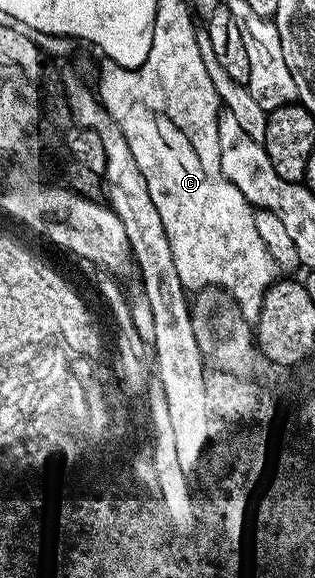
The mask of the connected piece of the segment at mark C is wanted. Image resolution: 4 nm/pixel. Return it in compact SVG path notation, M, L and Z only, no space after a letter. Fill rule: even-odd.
M197 35L191 38L191 42L175 42L175 38L151 38L149 56L145 64L141 64L136 70L125 68L117 64L112 58L103 58L99 66L99 88L97 84L97 95L100 102L113 116L113 120L120 125L121 132L124 133L125 140L128 141L129 149L133 152L133 159L137 160L137 167L141 168L141 173L145 176L145 181L149 186L149 194L153 204L156 205L157 212L160 213L161 221L164 224L165 232L168 234L169 246L173 252L173 261L177 266L177 273L181 278L181 284L187 292L198 292L206 287L222 287L228 291L232 298L242 300L246 296L247 290L256 290L259 296L266 294L267 289L277 281L277 267L273 256L269 254L265 241L257 234L257 227L254 223L255 210L250 202L245 200L245 196L226 178L221 168L221 144L219 143L219 116L220 111L214 110L214 106L220 105L217 92L213 88L213 80L209 80L209 72L205 72L205 60L201 60L201 52L197 48ZM127 90L131 93L131 98L135 102L184 102L187 106L127 106Z

